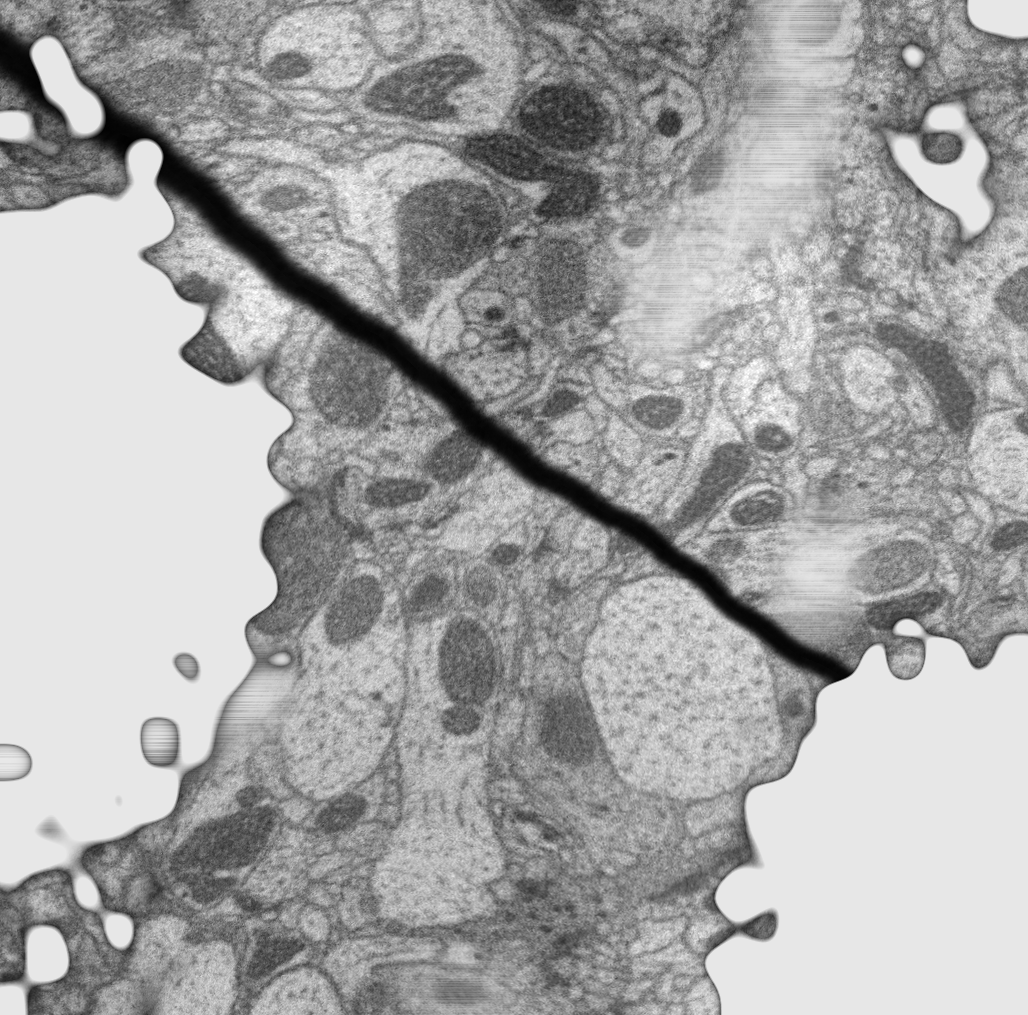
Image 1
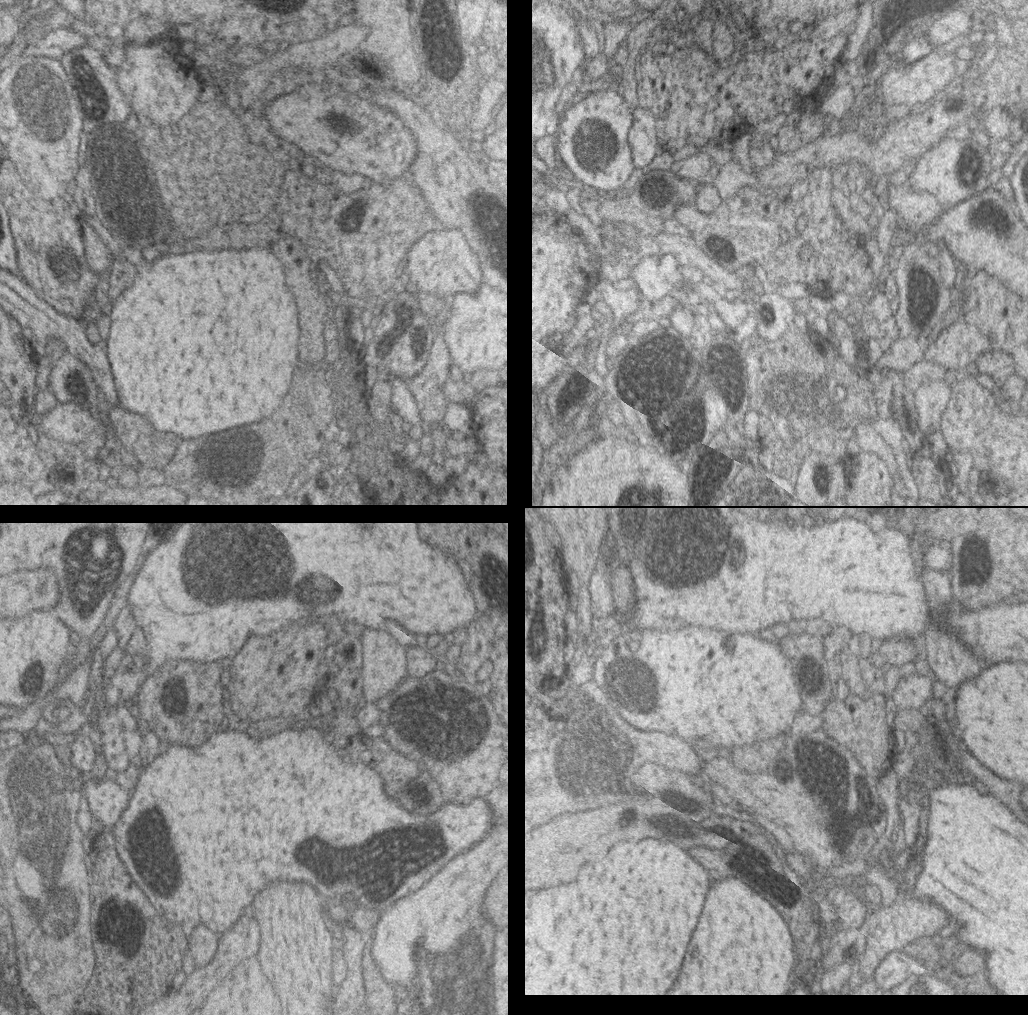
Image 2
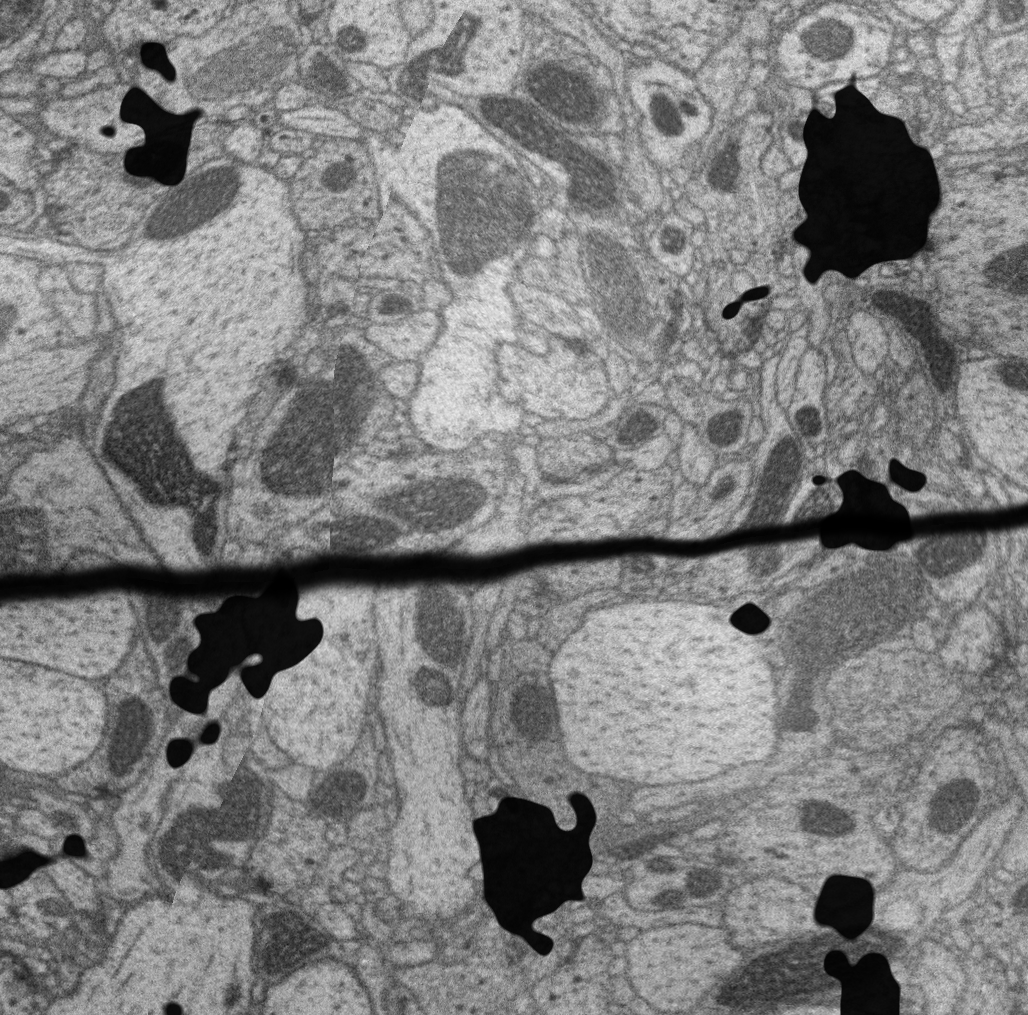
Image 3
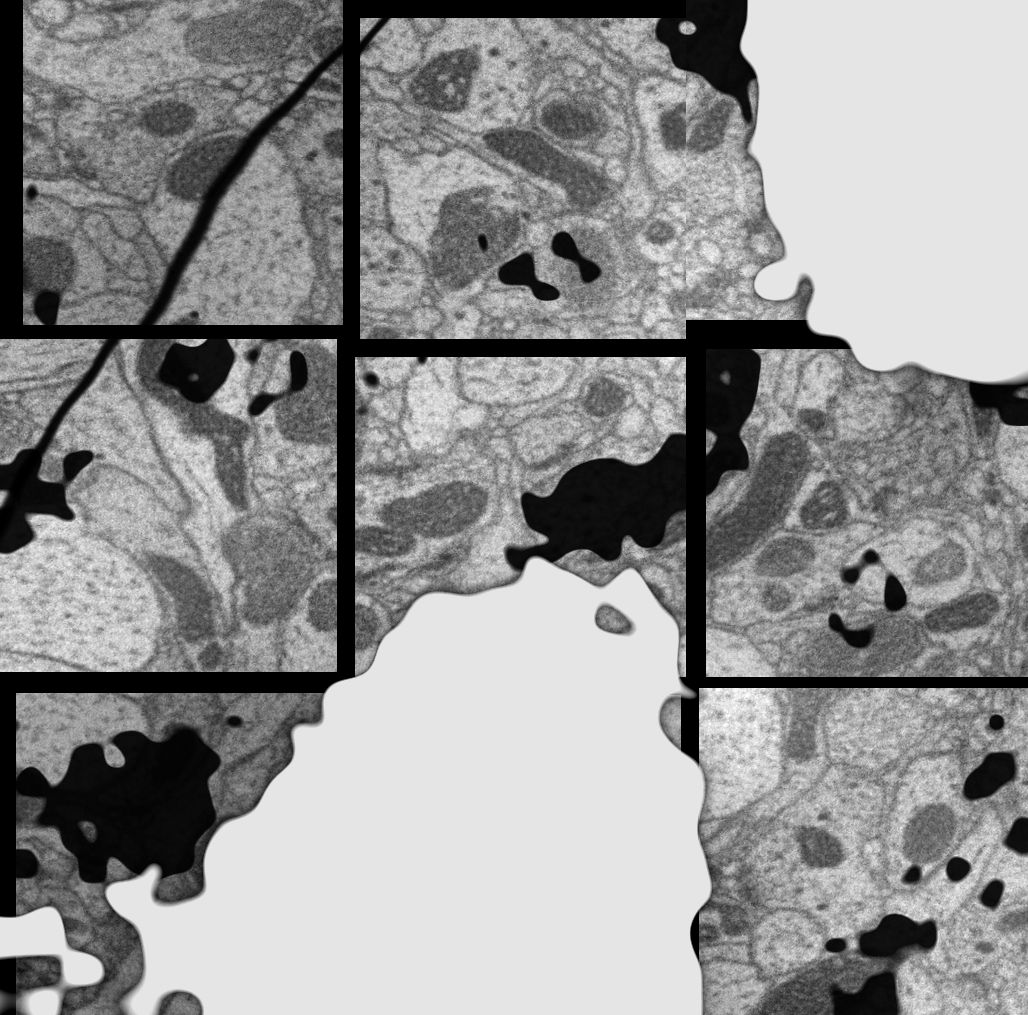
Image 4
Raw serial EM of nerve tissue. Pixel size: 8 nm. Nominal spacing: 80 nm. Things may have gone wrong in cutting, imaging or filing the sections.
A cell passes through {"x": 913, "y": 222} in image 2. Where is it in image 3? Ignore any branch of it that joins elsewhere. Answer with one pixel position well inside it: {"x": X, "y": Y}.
{"x": 786, "y": 373}

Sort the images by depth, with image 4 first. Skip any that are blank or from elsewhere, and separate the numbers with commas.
4, 3, 1, 2

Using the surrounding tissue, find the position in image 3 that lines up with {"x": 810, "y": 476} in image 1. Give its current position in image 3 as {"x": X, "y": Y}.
{"x": 841, "y": 467}

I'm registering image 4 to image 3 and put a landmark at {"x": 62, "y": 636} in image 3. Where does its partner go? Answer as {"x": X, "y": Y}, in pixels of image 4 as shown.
{"x": 88, "y": 636}

